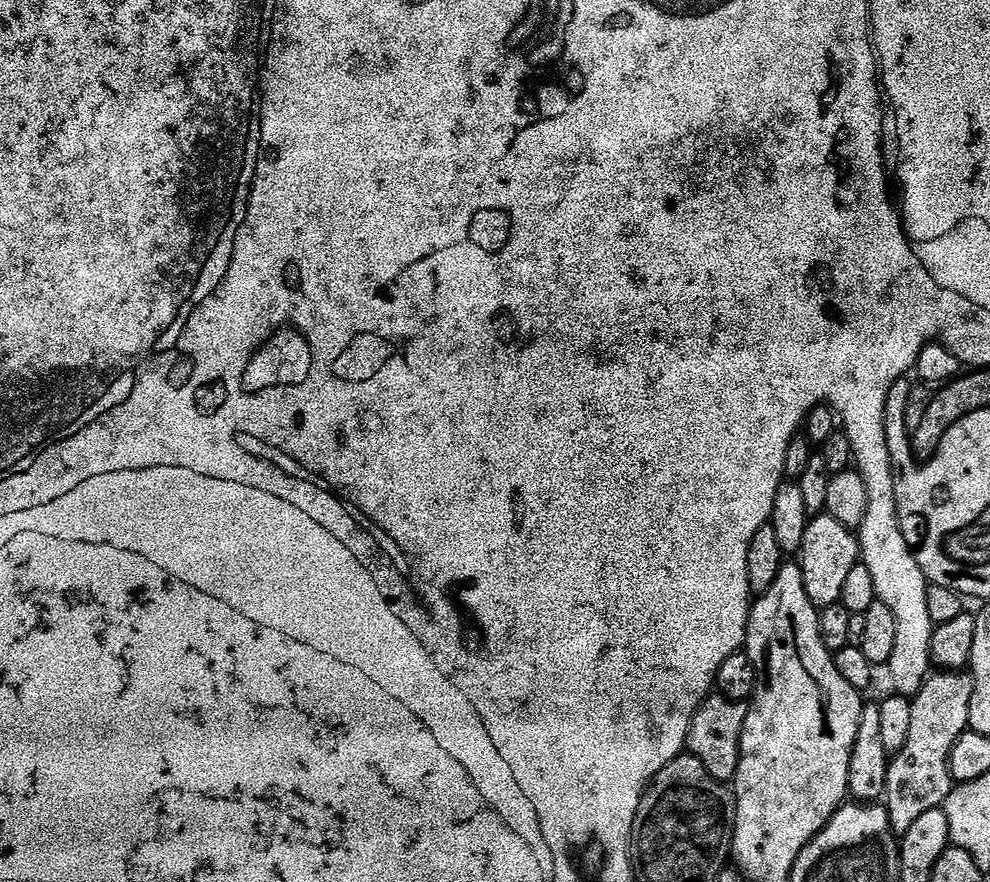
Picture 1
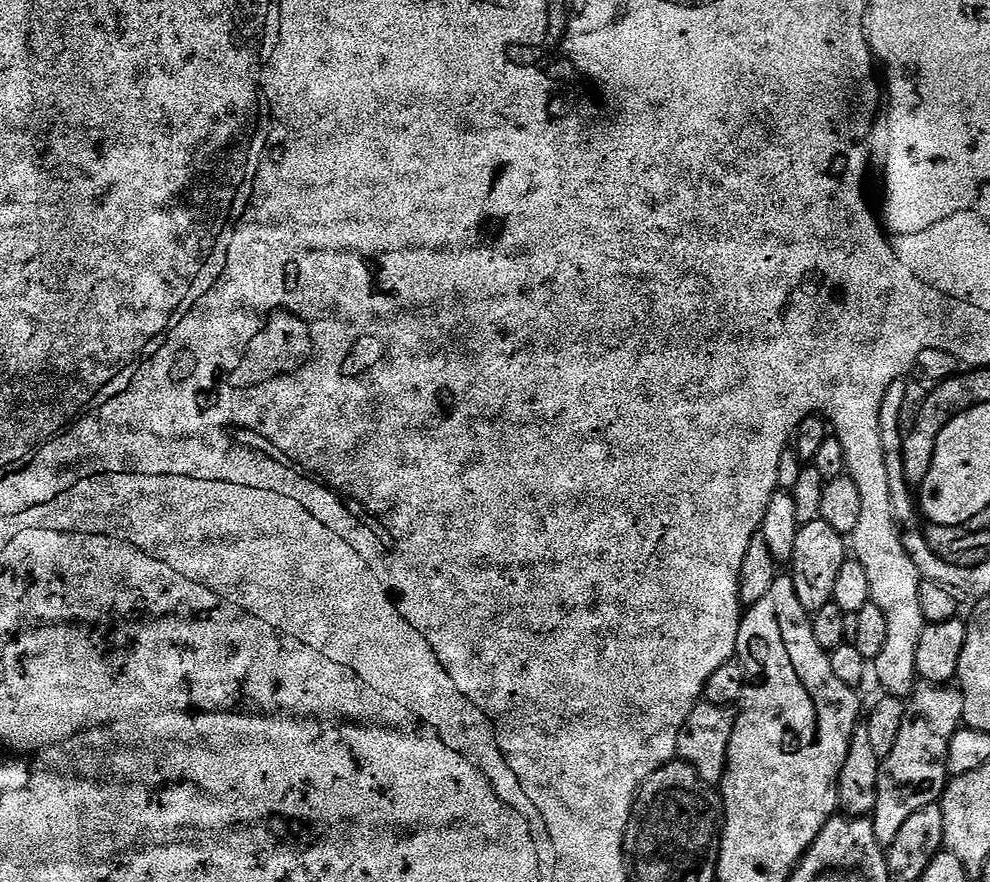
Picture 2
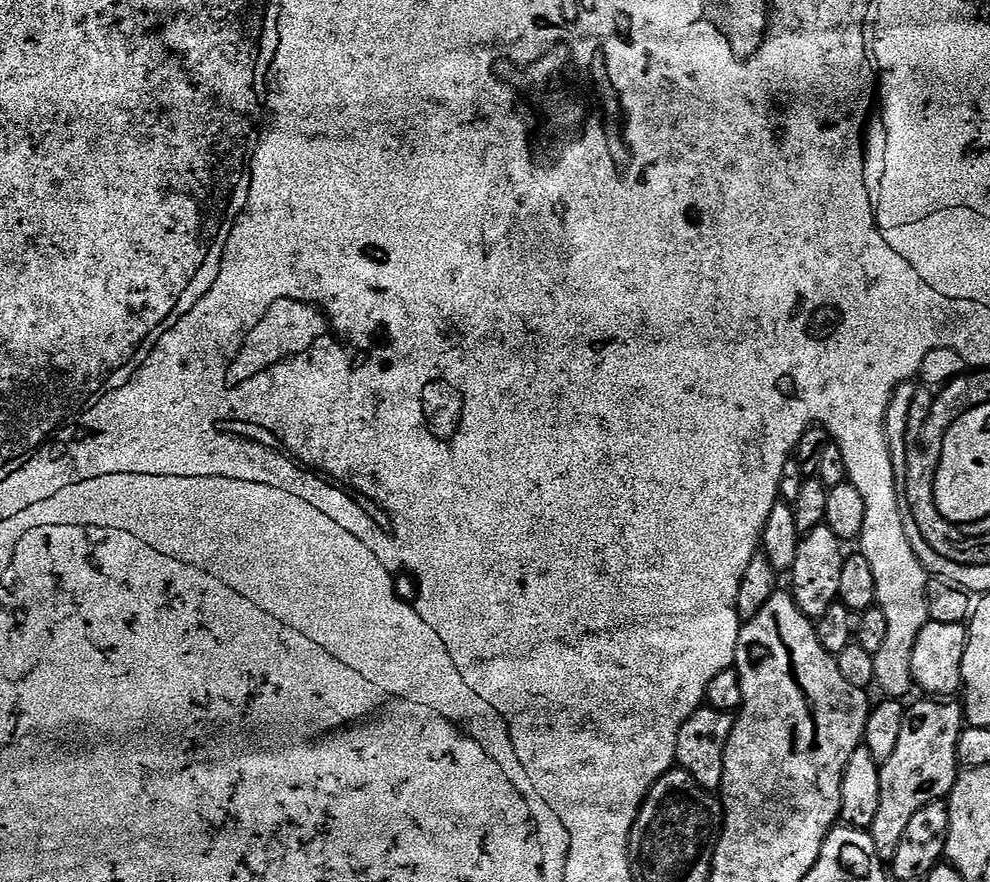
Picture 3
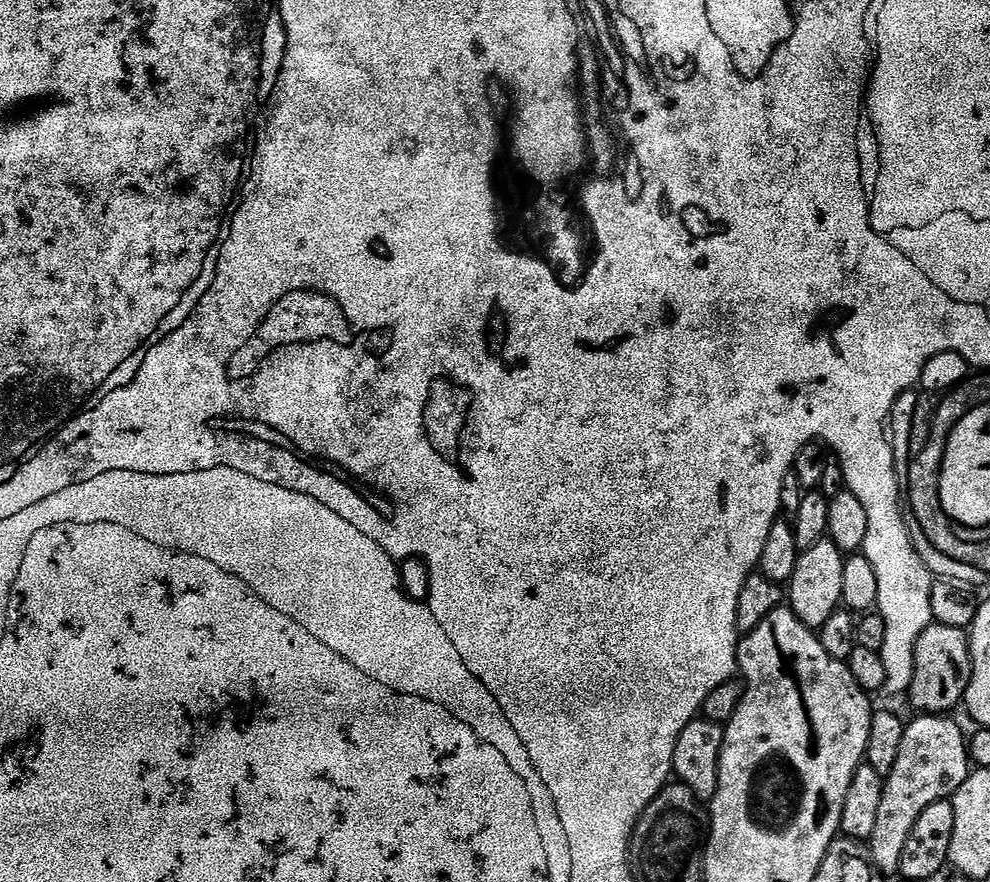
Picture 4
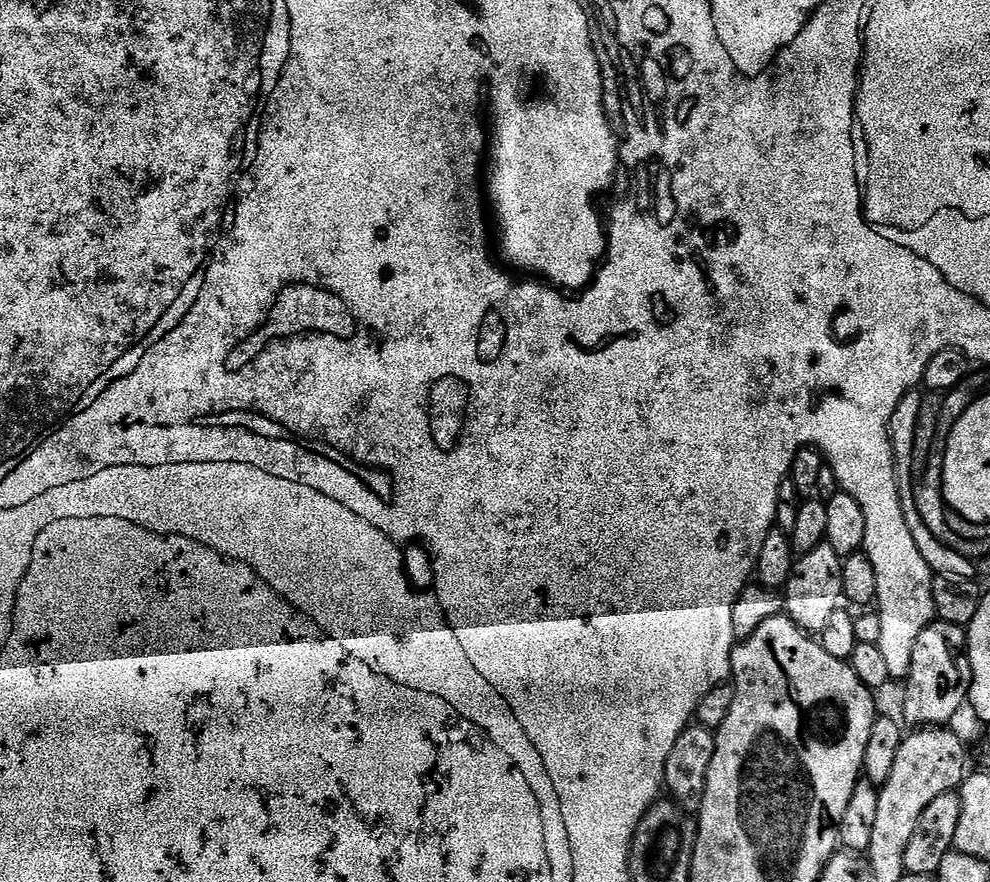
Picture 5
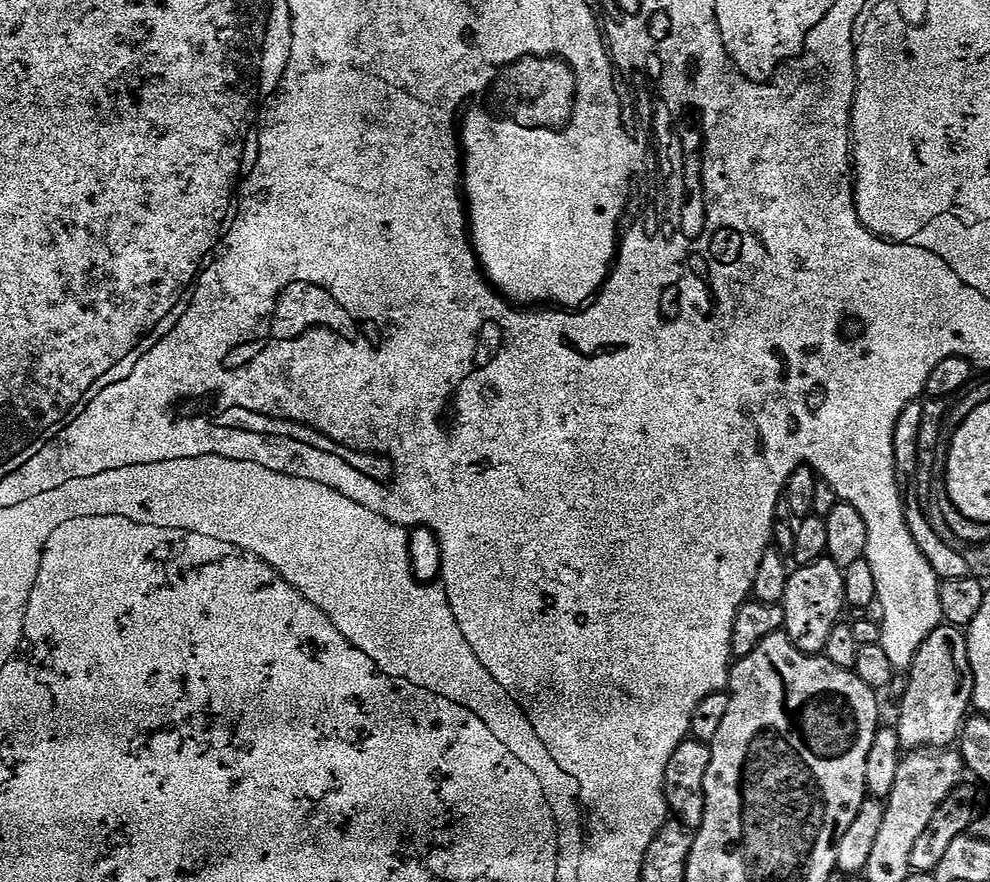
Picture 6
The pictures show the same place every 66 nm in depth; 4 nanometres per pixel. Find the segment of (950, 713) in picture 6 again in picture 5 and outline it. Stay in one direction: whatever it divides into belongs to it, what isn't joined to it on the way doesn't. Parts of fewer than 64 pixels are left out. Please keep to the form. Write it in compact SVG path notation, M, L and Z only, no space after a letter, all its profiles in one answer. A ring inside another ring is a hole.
M933 619L931 624L926 626L926 630L922 630L922 634L918 634L918 642L914 642L914 658L912 659L912 665L908 671L908 678L906 681L906 687L908 689L904 692L904 716L902 720L905 725L908 726L948 726L953 722L952 719L960 712L960 707L965 707L968 704L968 691L972 685L972 671L970 670L970 662L968 661L968 633L963 628L954 626L950 622L945 620Z

